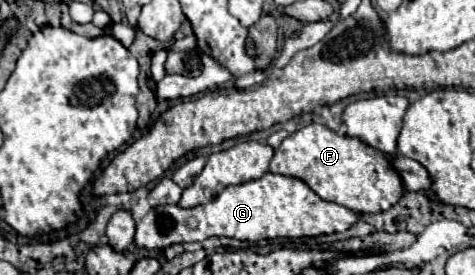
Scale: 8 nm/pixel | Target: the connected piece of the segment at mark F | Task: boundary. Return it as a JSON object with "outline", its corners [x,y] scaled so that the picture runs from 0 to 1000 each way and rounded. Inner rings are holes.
{"outline":[[[669,447],[636,462],[594,513],[568,585],[568,629],[627,644],[644,658],[674,724],[703,731],[749,775],[813,767],[851,709],[842,629],[825,607],[821,564],[771,535],[771,520],[737,491],[712,491]]]}

